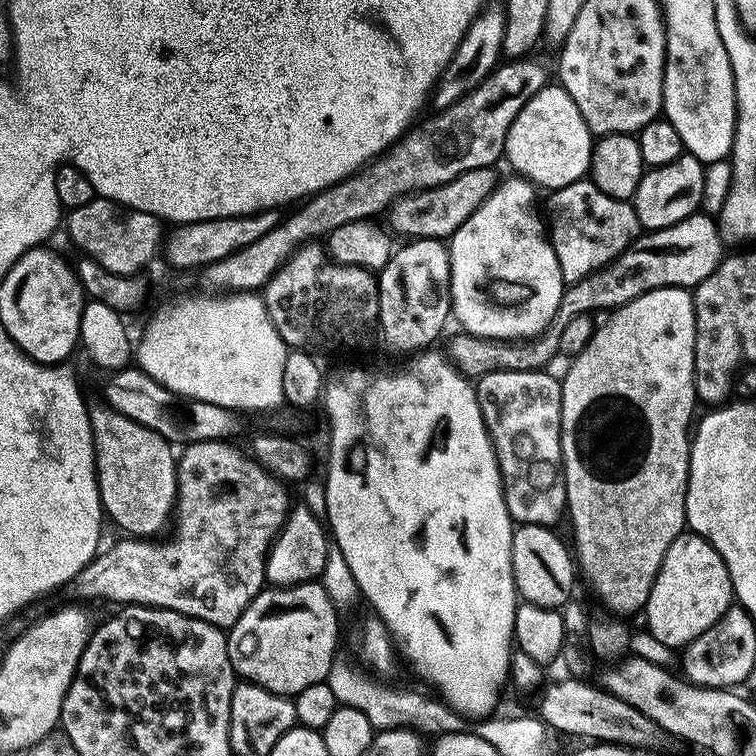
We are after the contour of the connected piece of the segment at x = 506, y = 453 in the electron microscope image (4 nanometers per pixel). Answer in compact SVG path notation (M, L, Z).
M548 370L487 372L475 381L476 397L500 468L506 510L517 525L556 526L566 512L564 466L560 462L561 381Z

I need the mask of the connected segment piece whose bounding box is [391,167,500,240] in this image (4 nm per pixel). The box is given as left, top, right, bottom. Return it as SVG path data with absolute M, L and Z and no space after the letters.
M491 168L466 171L440 187L423 189L401 197L391 209L392 220L398 231L417 239L449 239L470 216L491 196L500 183L500 176Z

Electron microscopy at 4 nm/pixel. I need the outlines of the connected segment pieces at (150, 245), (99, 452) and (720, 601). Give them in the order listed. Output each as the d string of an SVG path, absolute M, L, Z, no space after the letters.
M97 198L86 202L86 206L78 206L67 213L68 222L66 229L69 241L84 251L87 259L100 265L105 273L112 273L115 276L135 276L143 273L142 270L152 260L152 255L157 255L158 247L162 242L161 221L156 219L154 214L146 214L142 210L125 208L123 204L115 204L112 200Z
M107 402L88 404L88 417L92 427L92 447L96 450L96 484L100 487L103 511L121 528L121 533L132 538L153 537L164 522L173 515L176 502L176 461L173 445L162 434L140 425L133 418L120 413Z
M681 534L666 550L646 605L648 628L660 644L683 649L714 626L733 603L730 574L714 546L695 534Z

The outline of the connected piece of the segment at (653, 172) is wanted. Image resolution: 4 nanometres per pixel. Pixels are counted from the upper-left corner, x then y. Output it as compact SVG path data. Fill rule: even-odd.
M687 154L674 158L674 162L666 162L666 166L648 168L640 177L636 194L630 201L641 229L672 227L696 214L702 204L705 169L697 156Z

